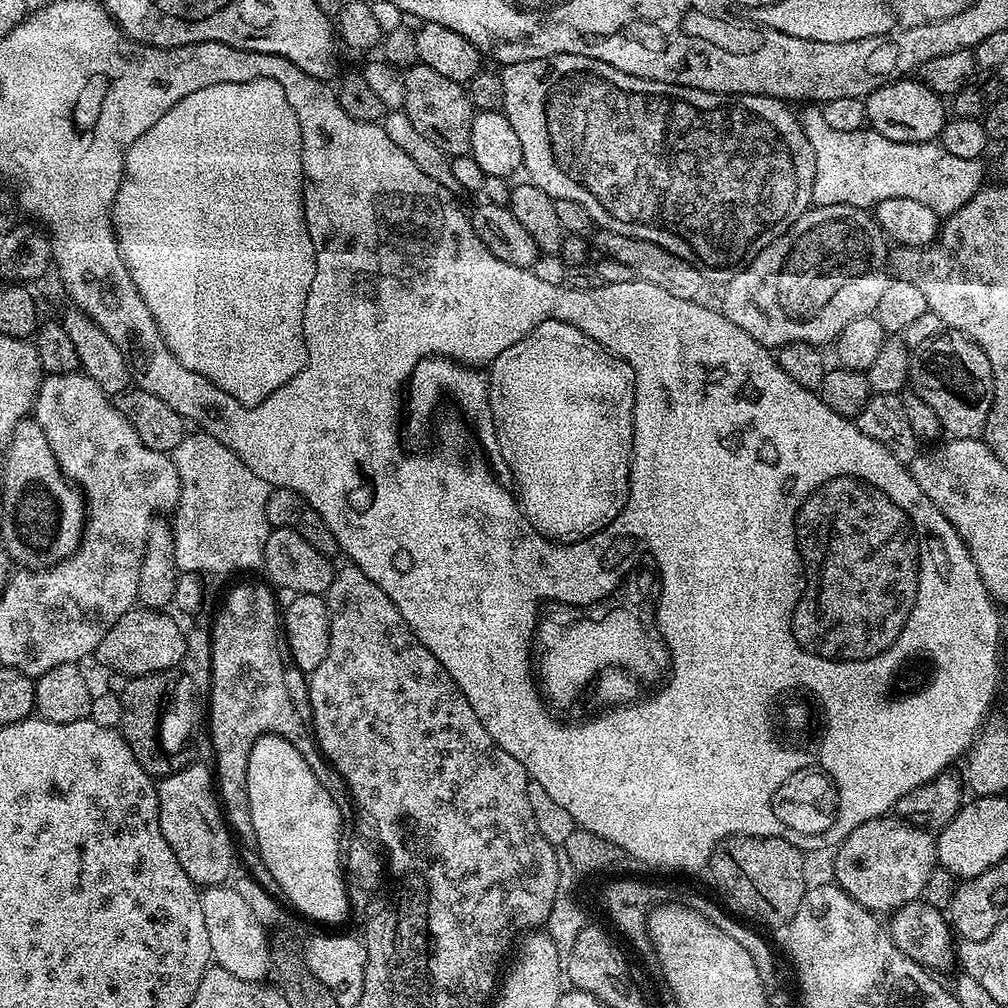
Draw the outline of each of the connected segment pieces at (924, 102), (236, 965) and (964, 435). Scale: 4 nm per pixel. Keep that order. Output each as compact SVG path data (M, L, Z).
M916 78L896 80L874 90L866 97L864 105L868 115L867 123L872 131L903 144L926 144L935 141L946 123L945 101Z
M208 886L203 889L200 901L202 914L206 914L206 931L210 934L210 950L215 967L230 970L230 974L234 974L234 978L239 980L267 981L272 972L270 936L266 928L255 918L248 903L245 903L245 899L237 894L232 886Z
M941 330L912 352L911 391L938 416L943 431L958 440L979 440L992 409L992 371L986 354L961 332Z

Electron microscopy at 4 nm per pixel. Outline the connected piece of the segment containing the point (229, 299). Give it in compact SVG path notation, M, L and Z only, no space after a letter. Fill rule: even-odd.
M258 78L257 80L247 80L241 84L238 82L213 84L194 90L192 94L186 94L186 98L182 98L174 107L166 110L166 114L162 114L162 118L158 118L158 122L154 122L154 126L150 126L150 130L146 130L146 134L142 134L128 147L128 153L124 159L124 177L112 203L112 229L116 231L116 241L120 247L122 262L126 266L138 294L142 296L142 302L148 307L166 346L172 351L174 358L178 358L178 362L182 362L182 366L186 366L186 370L194 370L196 374L202 374L202 378L206 378L210 382L214 382L214 386L226 390L226 394L230 394L230 398L251 406L270 398L270 394L274 394L279 388L286 386L286 382L290 382L304 369L308 361L308 347L304 341L304 311L306 310L306 294L310 294L310 282L314 282L316 255L314 254L314 242L310 238L304 217L304 139L298 118L286 98L286 90L282 86L278 86L278 82L274 82L270 78Z

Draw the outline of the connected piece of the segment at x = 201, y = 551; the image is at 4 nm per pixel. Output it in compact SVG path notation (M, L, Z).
M199 430L189 431L178 442L178 446L170 454L180 479L180 503L175 509L174 558L180 572L244 572L247 568L259 569L264 562L266 538L270 525L266 518L266 498L270 486L234 450L222 446L218 438Z

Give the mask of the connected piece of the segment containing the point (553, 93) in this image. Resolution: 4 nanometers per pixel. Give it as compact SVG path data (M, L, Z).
M554 54L546 58L534 58L530 62L514 62L503 65L499 69L502 78L502 94L504 95L504 117L514 126L518 134L518 143L522 146L523 171L528 171L527 179L538 190L546 190L553 200L569 200L579 202L590 214L593 225L605 232L626 234L630 238L642 238L646 242L654 242L670 254L678 254L690 266L697 268L705 278L712 280L717 286L723 286L735 278L742 270L770 246L798 218L807 212L812 204L814 190L814 150L810 146L810 138L800 125L799 115L791 112L789 105L773 96L745 96L743 94L721 94L703 92L697 88L683 88L677 84L667 84L657 80L647 80L643 74L635 76L622 70L614 70L606 62L598 62L594 58L586 58L582 54Z

